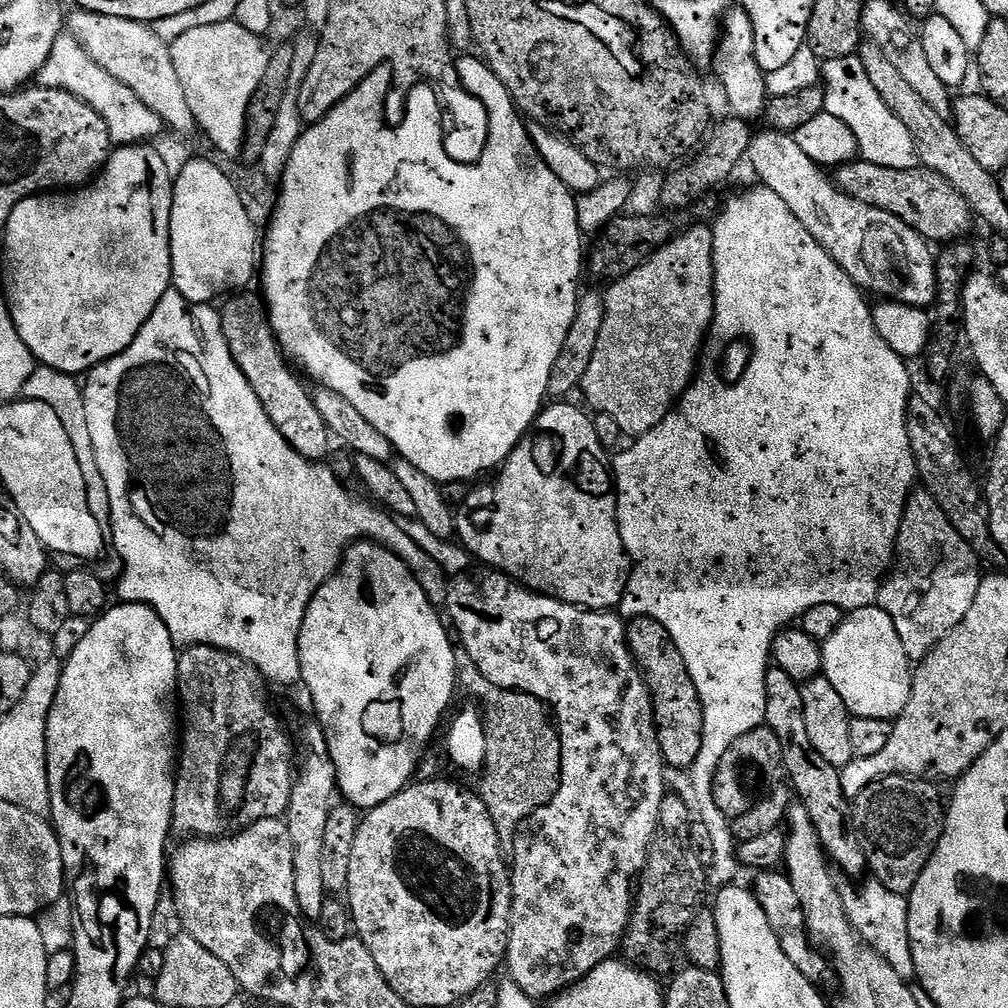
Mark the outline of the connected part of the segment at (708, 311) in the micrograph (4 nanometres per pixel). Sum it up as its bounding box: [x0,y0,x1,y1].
[579,223,716,438]

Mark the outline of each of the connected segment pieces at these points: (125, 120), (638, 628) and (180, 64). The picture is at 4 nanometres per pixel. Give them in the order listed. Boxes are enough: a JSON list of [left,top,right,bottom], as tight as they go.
[[38,34,166,145],[626,616,704,770],[170,20,270,156]]

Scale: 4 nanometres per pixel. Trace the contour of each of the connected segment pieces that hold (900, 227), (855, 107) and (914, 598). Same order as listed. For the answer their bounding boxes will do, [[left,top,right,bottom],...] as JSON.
[[747,130,937,310],[822,55,917,170],[878,490,982,662]]

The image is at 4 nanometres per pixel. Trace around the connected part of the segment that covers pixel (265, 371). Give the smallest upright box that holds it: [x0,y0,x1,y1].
[219,290,330,461]

